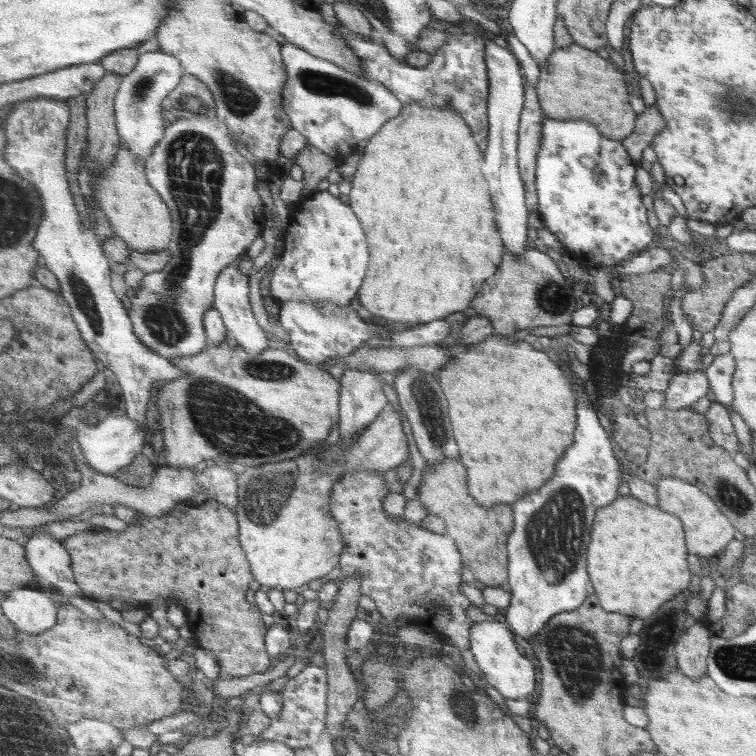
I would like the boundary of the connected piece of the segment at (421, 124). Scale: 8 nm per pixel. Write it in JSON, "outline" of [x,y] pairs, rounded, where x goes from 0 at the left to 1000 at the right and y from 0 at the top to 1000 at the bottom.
{"outline":[[[534,138],[532,140],[532,146],[526,148],[526,153],[521,153],[521,156],[516,156],[508,163],[508,167],[504,167],[500,171],[500,175],[488,183],[487,189],[483,194],[481,204],[478,206],[475,216],[472,217],[472,225],[467,230],[464,238],[464,253],[460,259],[458,259],[458,265],[462,267],[462,271],[466,272],[466,278],[475,284],[476,294],[479,295],[479,300],[485,307],[487,312],[487,325],[492,325],[492,352],[487,352],[487,373],[481,373],[481,381],[476,382],[476,394],[475,401],[479,407],[484,407],[487,413],[491,413],[495,417],[495,422],[497,426],[505,429],[534,429],[537,434],[548,434],[553,430],[560,430],[566,426],[571,426],[575,423],[585,423],[590,421],[590,418],[595,418],[595,415],[601,415],[601,413],[612,411],[614,407],[619,407],[623,405],[622,399],[628,397],[632,392],[635,384],[639,381],[639,377],[643,376],[646,368],[653,366],[655,362],[660,357],[660,352],[664,347],[664,336],[667,336],[667,328],[664,328],[664,320],[661,320],[661,312],[659,312],[659,302],[653,299],[656,296],[656,291],[653,291],[653,278],[651,278],[651,267],[648,267],[648,259],[646,259],[646,243],[643,243],[643,238],[640,238],[640,233],[638,233],[638,228],[635,228],[635,222],[632,222],[632,217],[638,214],[638,204],[635,204],[634,190],[630,189],[628,180],[623,168],[619,167],[618,159],[612,156],[611,152],[603,151],[603,146],[598,146],[598,140],[553,140],[553,138]]]}

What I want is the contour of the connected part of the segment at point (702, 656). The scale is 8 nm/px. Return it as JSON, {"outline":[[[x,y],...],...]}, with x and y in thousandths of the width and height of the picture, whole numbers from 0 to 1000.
{"outline":[[[922,823],[893,852],[896,884],[910,897],[921,898],[934,892],[934,870],[937,857],[940,857],[940,844],[937,831]]]}

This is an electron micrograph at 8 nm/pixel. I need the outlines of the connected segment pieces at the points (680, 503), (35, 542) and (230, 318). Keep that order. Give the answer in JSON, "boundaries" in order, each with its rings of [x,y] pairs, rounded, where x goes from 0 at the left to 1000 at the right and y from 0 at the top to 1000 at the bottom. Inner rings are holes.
{"boundaries":[[[[874,631],[869,640],[872,675],[892,680],[903,688],[903,700],[909,702],[909,721],[914,733],[930,738],[944,739],[947,730],[958,728],[963,717],[971,712],[971,693],[955,680],[947,664],[919,640],[894,631]]],[[[48,701],[34,725],[37,741],[52,765],[66,769],[81,788],[115,791],[101,767],[95,734],[83,716],[58,701]]],[[[320,339],[315,340],[306,351],[302,351],[296,360],[291,362],[291,370],[286,378],[286,407],[294,414],[296,429],[303,444],[315,452],[313,458],[320,458],[325,468],[331,471],[344,471],[354,460],[356,443],[341,430],[329,396],[329,369],[328,361],[324,362],[315,356],[315,349]]]]}

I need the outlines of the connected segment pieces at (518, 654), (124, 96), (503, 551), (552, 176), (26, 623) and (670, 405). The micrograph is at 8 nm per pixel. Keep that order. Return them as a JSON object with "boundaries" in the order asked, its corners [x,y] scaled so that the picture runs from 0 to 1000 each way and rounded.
{"boundaries":[[[[639,821],[628,824],[623,832],[623,858],[630,878],[642,892],[642,902],[646,902],[667,923],[680,926],[704,923],[709,918],[709,910],[714,909],[714,886],[709,886],[709,876],[698,870],[700,865],[693,865],[688,860],[688,849],[683,849],[683,836],[676,828],[667,823]]],[[[210,66],[187,71],[177,95],[163,101],[163,111],[153,131],[159,180],[163,190],[167,190],[188,216],[194,216],[201,209],[206,193],[210,193],[220,180],[224,163],[217,153],[217,130],[224,130],[226,122],[238,114],[245,97],[242,82],[231,71]]],[[[587,608],[582,614],[565,618],[552,646],[554,660],[567,679],[557,692],[567,702],[590,708],[606,718],[607,729],[612,733],[615,771],[639,770],[644,776],[656,775],[675,784],[671,716],[675,714],[677,698],[681,698],[677,675],[669,667],[653,672],[634,669],[622,652],[616,627],[614,616],[601,608]]],[[[717,153],[708,222],[709,279],[720,299],[747,325],[750,335],[761,341],[770,339],[770,347],[783,352],[815,351],[862,320],[865,310],[854,294],[854,275],[849,272],[849,259],[841,246],[841,222],[844,217],[839,217],[829,194],[819,184],[800,180],[787,163]]],[[[44,774],[5,788],[4,806],[28,835],[53,839],[77,825],[79,798],[74,788]]],[[[929,489],[919,492],[897,492],[890,496],[880,515],[877,542],[894,544],[915,537],[935,521],[938,507]]]]}

